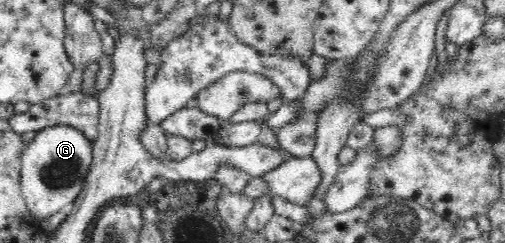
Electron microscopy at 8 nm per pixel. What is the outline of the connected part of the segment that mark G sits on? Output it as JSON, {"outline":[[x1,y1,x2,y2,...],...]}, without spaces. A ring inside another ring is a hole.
{"outline":[[52,125,40,129,22,153,21,189,35,225,57,212,68,211,81,193,92,162,89,138,69,125]]}

